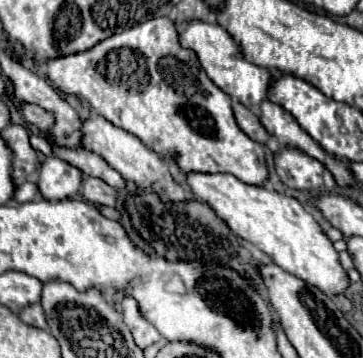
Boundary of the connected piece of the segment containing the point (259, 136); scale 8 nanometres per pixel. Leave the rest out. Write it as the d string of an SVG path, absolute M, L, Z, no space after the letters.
M235 103L235 105L233 105L233 111L235 111L235 119L237 119L239 127L241 127L253 141L265 143L265 141L269 139L269 133L265 131L265 127L261 125L259 117L257 117L251 109L247 109L247 107L241 105L241 103Z

